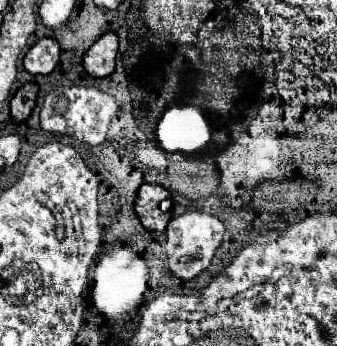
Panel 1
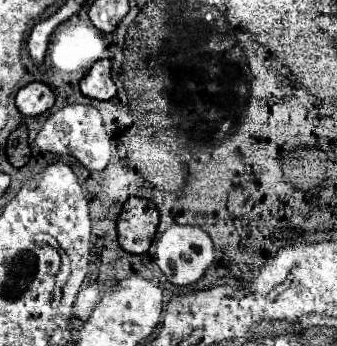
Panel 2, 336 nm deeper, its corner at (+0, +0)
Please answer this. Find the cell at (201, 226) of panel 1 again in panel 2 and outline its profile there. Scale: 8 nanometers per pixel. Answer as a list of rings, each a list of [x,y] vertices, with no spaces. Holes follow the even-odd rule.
[[[172,225],[162,233],[162,237],[156,243],[156,265],[174,285],[190,285],[198,281],[204,275],[204,271],[212,265],[212,261],[214,261],[212,239],[200,227]]]

